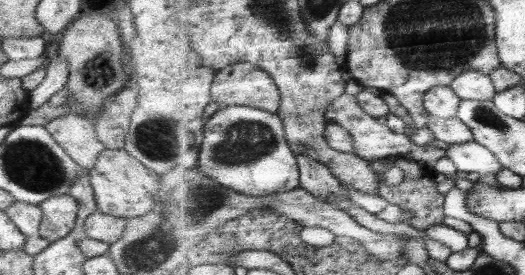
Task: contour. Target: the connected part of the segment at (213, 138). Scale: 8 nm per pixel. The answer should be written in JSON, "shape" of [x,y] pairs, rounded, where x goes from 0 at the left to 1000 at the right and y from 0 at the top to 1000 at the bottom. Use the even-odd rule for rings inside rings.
{"shape":[[[474,382],[427,385],[400,429],[390,462],[390,513],[377,607],[389,633],[411,647],[427,676],[486,716],[507,716],[530,698],[571,684],[573,615],[554,520],[547,509],[545,447],[533,415]]]}

